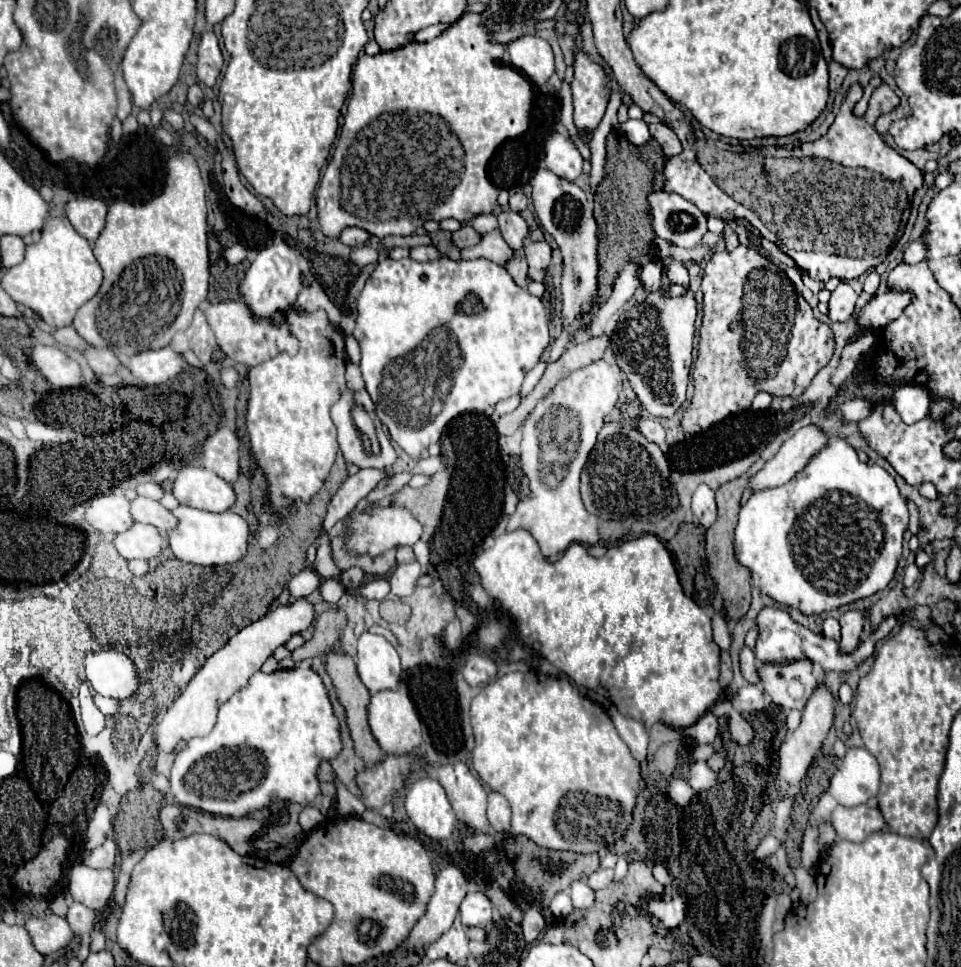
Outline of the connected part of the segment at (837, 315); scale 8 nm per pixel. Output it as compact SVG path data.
M840 282L840 286L832 292L830 302L828 302L828 318L832 322L846 322L852 318L854 308L856 308L856 292L846 284Z

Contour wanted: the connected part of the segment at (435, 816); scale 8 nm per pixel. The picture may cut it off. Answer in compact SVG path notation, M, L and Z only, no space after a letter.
M434 778L414 782L406 794L406 812L414 826L432 840L446 840L456 830L456 814L450 800Z

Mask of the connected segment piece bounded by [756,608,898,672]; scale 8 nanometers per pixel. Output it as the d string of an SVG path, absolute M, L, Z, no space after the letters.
M764 608L760 614L758 614L758 628L760 628L760 636L758 636L758 642L756 642L756 658L762 662L762 664L788 664L788 662L794 662L794 660L810 660L814 664L820 664L826 672L830 670L836 670L836 672L852 672L856 670L866 658L870 658L875 652L875 643L883 638L886 638L890 632L898 624L898 616L890 615L881 622L879 628L877 628L869 639L865 642L860 642L858 648L854 652L844 652L840 648L840 644L836 640L830 640L830 638L824 638L824 636L818 636L810 630L806 630L804 626L796 624L788 612L784 610L778 610L778 608Z

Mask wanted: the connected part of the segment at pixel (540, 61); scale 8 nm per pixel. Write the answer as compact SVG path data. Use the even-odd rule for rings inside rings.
M526 34L510 42L508 54L510 64L522 70L536 86L542 86L554 72L552 48L536 34Z

